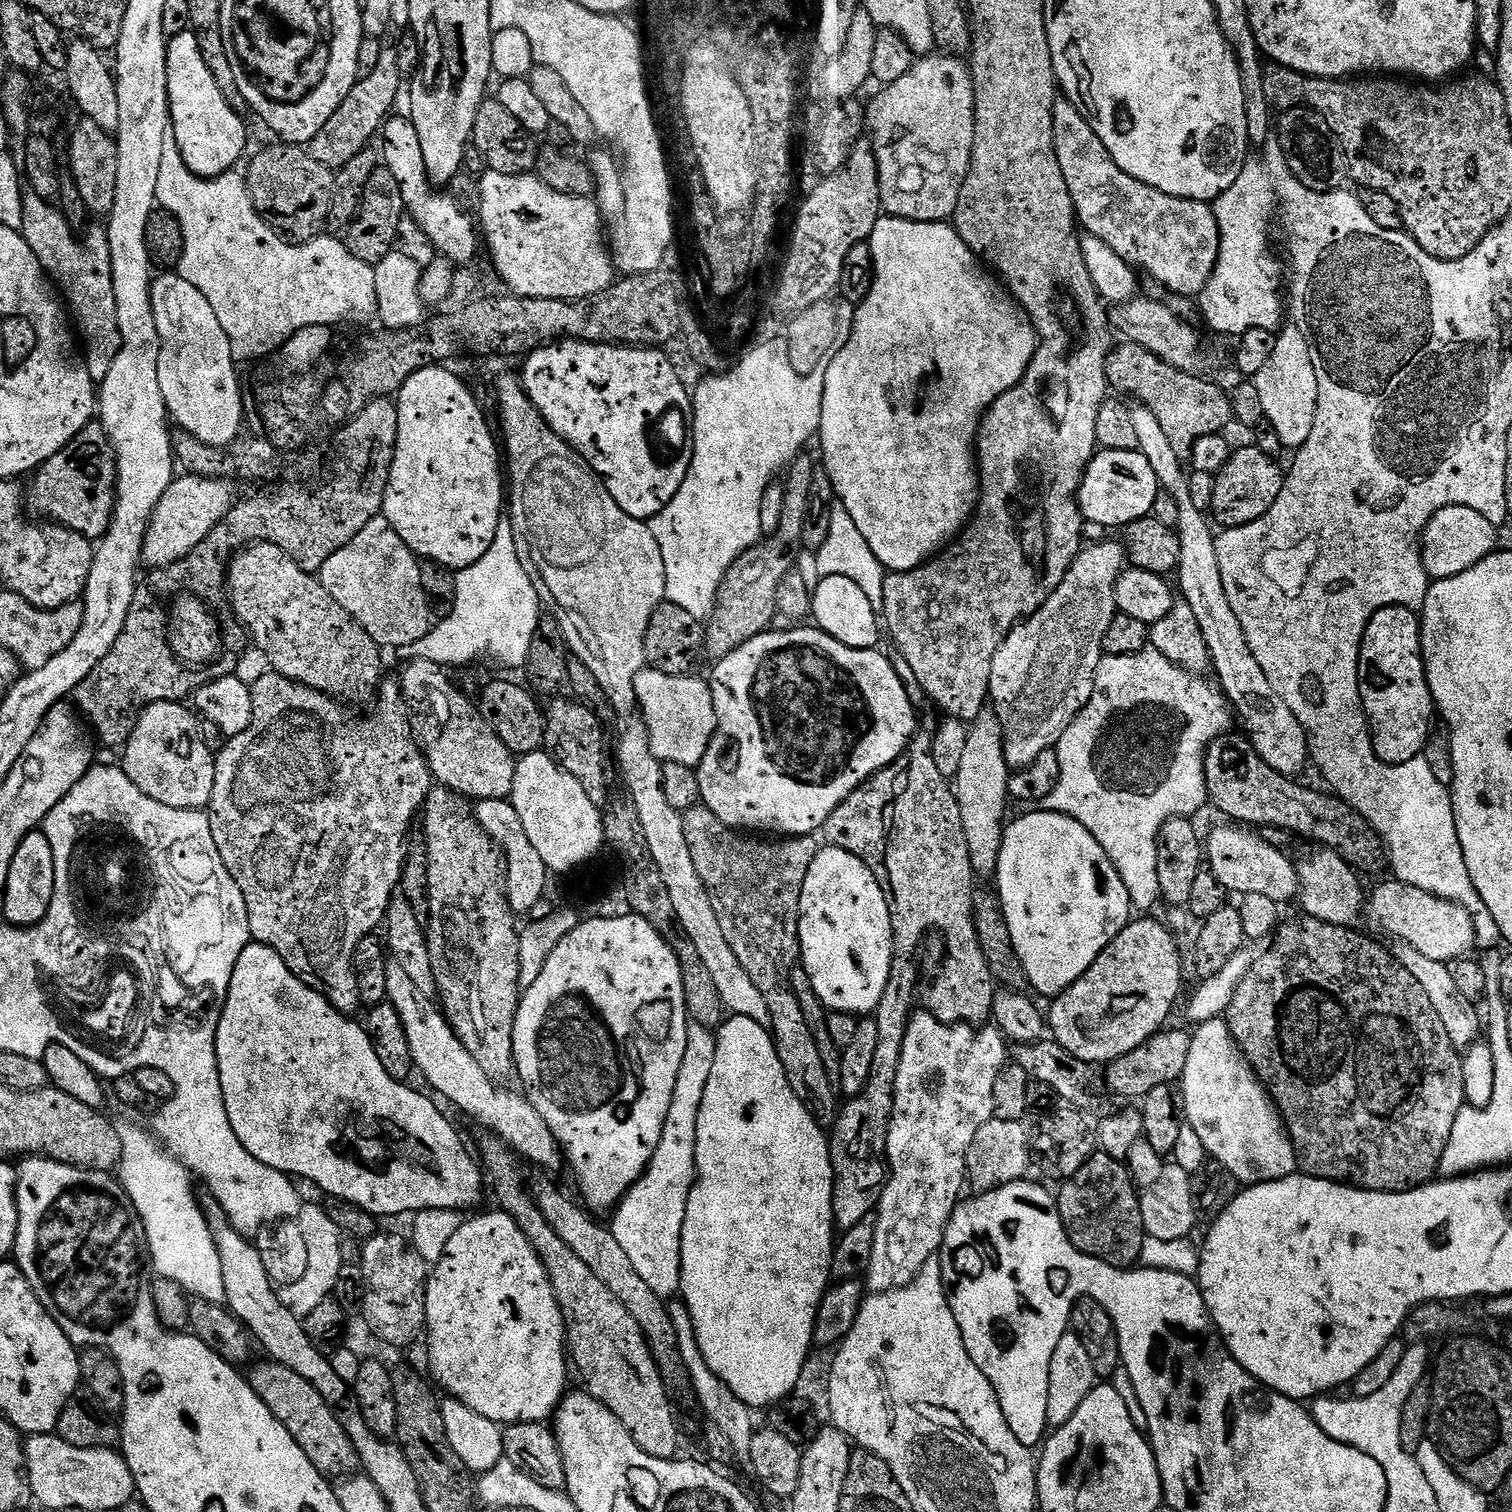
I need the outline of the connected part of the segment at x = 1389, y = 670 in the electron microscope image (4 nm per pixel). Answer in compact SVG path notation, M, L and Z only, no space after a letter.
M1393 606L1391 608L1383 608L1372 615L1362 638L1360 661L1358 662L1358 678L1360 679L1360 697L1364 699L1364 715L1368 718L1368 730L1372 737L1372 749L1375 750L1376 757L1387 764L1405 764L1414 759L1415 756L1421 755L1424 750L1424 744L1428 741L1430 735L1428 727L1432 724L1432 716L1434 720L1434 705L1428 679L1424 673L1424 655L1420 645L1420 616L1411 607Z

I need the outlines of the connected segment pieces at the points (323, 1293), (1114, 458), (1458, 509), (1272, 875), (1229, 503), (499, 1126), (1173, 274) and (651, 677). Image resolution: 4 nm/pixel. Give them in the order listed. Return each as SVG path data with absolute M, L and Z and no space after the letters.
M305 1203L301 1207L298 1223L302 1226L302 1234L306 1238L306 1251L310 1258L310 1266L306 1269L306 1278L301 1278L299 1282L283 1285L279 1289L280 1301L290 1314L298 1317L305 1317L310 1314L310 1310L315 1310L323 1300L329 1299L336 1288L336 1283L340 1280L340 1271L344 1268L344 1248L340 1245L342 1233L338 1226L334 1226L330 1214L319 1203Z
M1100 450L1092 457L1080 483L1080 512L1089 525L1101 524L1104 528L1120 530L1135 520L1152 515L1152 507L1161 491L1154 469L1139 450Z
M1466 506L1444 507L1430 520L1421 536L1421 556L1429 579L1433 581L1445 580L1477 565L1482 558L1497 549L1496 532L1498 532L1497 527L1489 522L1488 516L1479 514L1478 510Z
M1244 826L1216 828L1206 836L1206 864L1222 882L1229 894L1237 897L1246 894L1262 894L1275 904L1287 905L1287 900L1295 901L1300 894L1300 873L1297 865L1279 847L1266 838L1255 836L1255 831Z
M1255 446L1237 447L1220 472L1215 473L1212 482L1210 516L1217 525L1237 528L1262 518L1278 502L1278 494L1284 485L1285 469L1276 465L1273 457L1262 454Z
M394 959L388 961L386 990L387 1003L392 1004L394 1010L398 1010L398 1018L402 1018L415 1071L424 1075L425 1082L433 1088L431 1091L437 1097L445 1096L466 1115L473 1116L478 1123L496 1131L493 1133L510 1145L517 1157L524 1159L525 1156L530 1163L537 1164L540 1170L548 1174L556 1174L552 1172L558 1171L560 1167L563 1169L566 1161L560 1145L557 1144L554 1134L548 1132L544 1119L532 1108L530 1101L519 1091L503 1092L497 1081L489 1078L482 1066L474 1062L470 1050L462 1046L455 1030L448 1025L441 1005L433 997L422 994L422 990L418 990L418 985Z
M1057 99L1052 117L1058 162L1083 231L1102 238L1114 254L1141 273L1148 272L1150 279L1176 295L1199 297L1218 262L1220 231L1215 207L1206 200L1183 200L1162 194L1162 190L1130 178L1110 158L1102 138L1094 134L1090 122L1078 114L1069 100Z
M646 666L634 680L634 690L639 715L643 716L644 725L648 728L650 750L654 750L654 754L661 762L678 762L681 766L699 768L708 749L708 743L712 741L712 736L716 733L716 711L711 683L707 679L699 680L696 674L671 676Z

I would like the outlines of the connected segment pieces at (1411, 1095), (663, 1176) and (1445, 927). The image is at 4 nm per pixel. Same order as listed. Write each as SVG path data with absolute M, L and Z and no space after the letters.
M1299 919L1289 924L1281 923L1277 927L1268 952L1259 953L1258 959L1252 963L1252 969L1242 978L1238 990L1234 990L1234 998L1226 1013L1230 1034L1284 1119L1284 1127L1288 1129L1288 1137L1292 1139L1296 1151L1297 1169L1303 1175L1335 1184L1347 1184L1349 1188L1361 1188L1367 1192L1408 1192L1411 1188L1429 1183L1437 1175L1442 1154L1446 1151L1446 1142L1450 1142L1454 1118L1458 1118L1458 1110L1466 1107L1461 1053L1450 1042L1450 1034L1446 1034L1442 1018L1438 1018L1430 1003L1430 994L1422 990L1414 974L1397 962L1387 947L1383 948L1378 941L1355 932L1357 929L1352 926L1343 928L1321 920Z
M689 1023L686 1034L686 1054L682 1054L682 1070L678 1070L678 1082L674 1082L674 1098L670 1102L670 1114L666 1114L666 1126L662 1126L662 1138L658 1150L654 1150L652 1161L648 1163L640 1181L630 1189L615 1209L616 1217L610 1221L614 1238L622 1246L622 1251L630 1258L634 1271L654 1290L654 1294L672 1298L680 1290L680 1263L682 1262L682 1226L686 1218L686 1202L690 1190L697 1183L696 1139L698 1138L698 1110L706 1095L706 1082L710 1082L710 1070L714 1070L716 1053L716 1032L701 1024Z
M1387 878L1377 886L1366 900L1366 916L1369 916L1382 931L1388 936L1393 936L1393 941L1409 944L1418 950L1418 954L1426 954L1434 962L1448 964L1469 955L1468 951L1476 948L1476 931L1472 916L1453 900L1438 898L1434 894L1426 894L1426 890L1418 890L1418 886L1410 886L1406 882L1395 878Z

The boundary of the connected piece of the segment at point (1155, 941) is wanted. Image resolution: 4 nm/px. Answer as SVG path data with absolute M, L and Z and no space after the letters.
M1136 918L1114 937L1110 946L1098 954L1098 958L1066 991L1051 1001L1052 1009L1047 1009L1046 1024L1051 1039L1060 1044L1074 1058L1093 1066L1107 1066L1112 1061L1138 1050L1156 1032L1169 1023L1180 987L1184 984L1184 964L1180 961L1180 948L1172 937L1172 932L1164 924L1152 918Z

